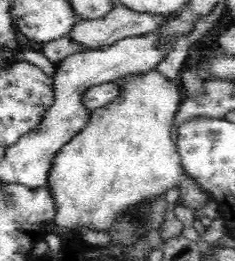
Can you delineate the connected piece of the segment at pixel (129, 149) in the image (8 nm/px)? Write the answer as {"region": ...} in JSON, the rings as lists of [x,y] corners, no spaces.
{"region":[[[149,70],[145,75],[125,76],[121,87],[123,93],[118,89],[118,97],[93,109],[85,129],[53,158],[46,185],[52,189],[57,226],[85,233],[89,227],[90,232],[105,231],[129,205],[161,197],[173,187],[180,191],[180,205],[193,212],[212,200],[191,176],[185,175],[176,150],[173,123],[184,98],[179,85]]]}

